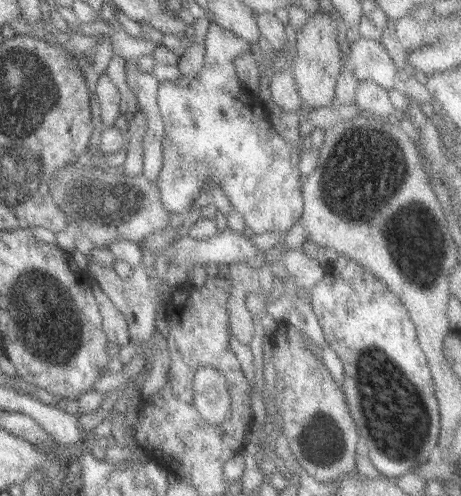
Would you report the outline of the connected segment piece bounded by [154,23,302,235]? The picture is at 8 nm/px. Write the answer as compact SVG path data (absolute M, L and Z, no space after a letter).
M210 23L206 30L206 36L204 39L204 53L202 57L202 65L199 72L194 75L183 76L177 75L173 80L167 82L160 82L156 90L156 107L161 114L161 120L163 120L163 126L165 126L165 132L163 132L163 140L161 140L161 160L160 172L158 173L156 186L159 200L163 205L163 208L169 212L178 216L185 216L188 209L194 205L194 201L199 197L201 188L205 188L205 184L216 184L221 189L221 193L225 195L227 201L229 201L231 208L241 216L241 220L244 222L244 226L247 233L254 233L260 235L263 233L285 233L296 224L302 213L302 202L300 196L300 181L302 179L301 174L297 169L298 156L301 151L297 147L292 147L286 141L283 141L277 133L275 133L270 123L266 123L261 119L258 119L251 111L249 97L250 92L244 90L239 86L237 77L235 76L234 60L235 57L241 56L250 52L251 46L245 40L241 40L234 36L231 32L227 32L222 28L219 28L215 23Z

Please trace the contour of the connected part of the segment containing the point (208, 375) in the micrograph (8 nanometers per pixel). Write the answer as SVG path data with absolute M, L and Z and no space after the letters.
M201 368L192 392L192 404L195 411L215 425L227 420L229 416L229 392L225 377L213 368Z

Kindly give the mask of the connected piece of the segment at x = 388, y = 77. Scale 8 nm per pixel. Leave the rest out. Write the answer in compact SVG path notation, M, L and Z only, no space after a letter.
M359 37L357 41L349 42L349 46L349 52L342 56L342 63L357 82L371 79L387 91L393 88L397 70L379 41Z

